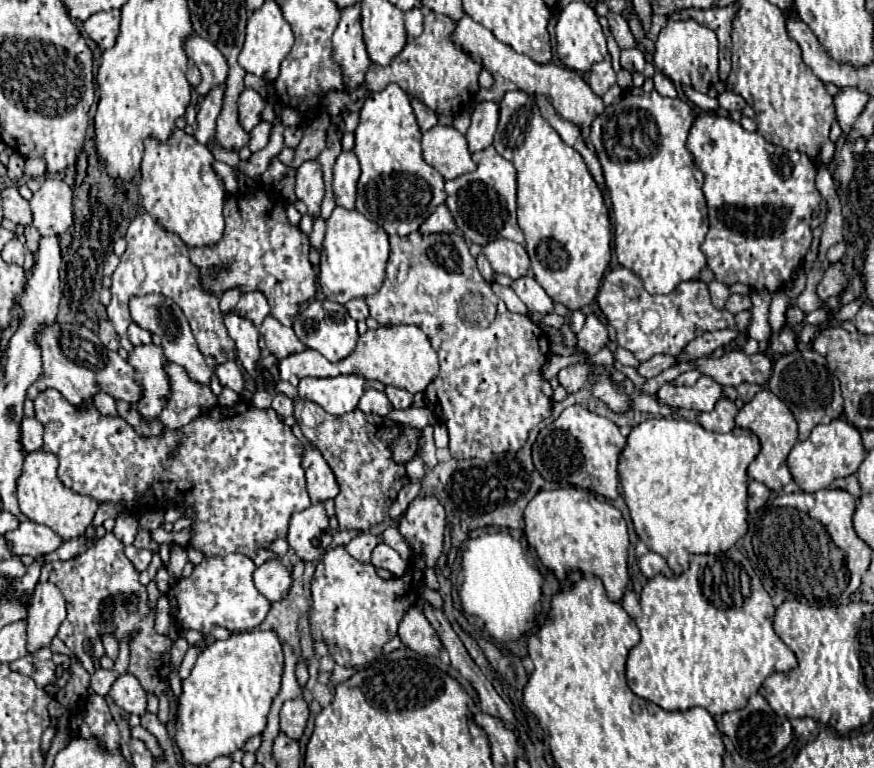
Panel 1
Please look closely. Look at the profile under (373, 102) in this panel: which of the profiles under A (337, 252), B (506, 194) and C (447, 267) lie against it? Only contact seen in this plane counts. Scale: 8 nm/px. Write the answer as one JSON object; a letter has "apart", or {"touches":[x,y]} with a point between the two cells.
{"A":{"touches":[372,221]},"B":{"touches":[445,191]},"C":{"touches":[404,235]}}

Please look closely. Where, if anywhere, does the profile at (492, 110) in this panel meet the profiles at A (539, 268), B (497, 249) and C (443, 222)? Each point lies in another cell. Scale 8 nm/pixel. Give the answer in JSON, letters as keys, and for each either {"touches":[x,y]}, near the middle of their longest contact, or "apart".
{"A":{"touches":[497,122]},"B":"apart","C":"apart"}

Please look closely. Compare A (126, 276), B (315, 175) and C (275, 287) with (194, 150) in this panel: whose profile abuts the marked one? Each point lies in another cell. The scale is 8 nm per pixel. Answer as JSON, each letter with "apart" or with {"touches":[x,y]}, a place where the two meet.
{"A":{"touches":[165,227]},"B":"apart","C":{"touches":[222,231]}}

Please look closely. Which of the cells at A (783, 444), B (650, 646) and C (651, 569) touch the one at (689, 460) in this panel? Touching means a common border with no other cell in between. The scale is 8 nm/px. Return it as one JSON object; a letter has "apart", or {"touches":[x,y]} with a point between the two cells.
{"A":{"touches":[759,445]},"B":{"touches":[703,554]},"C":{"touches":[665,560]}}

